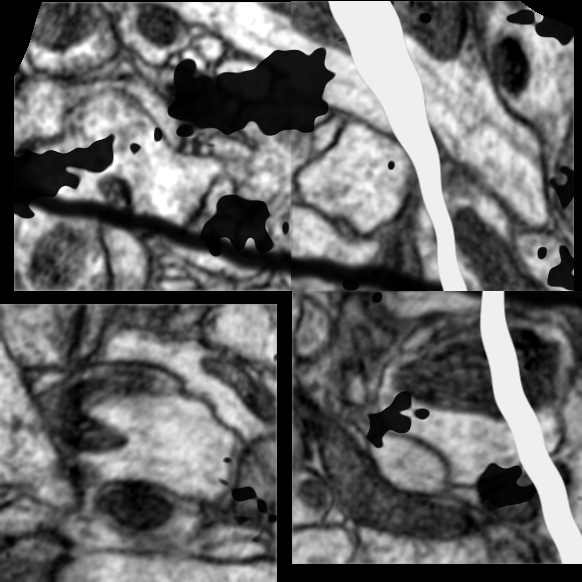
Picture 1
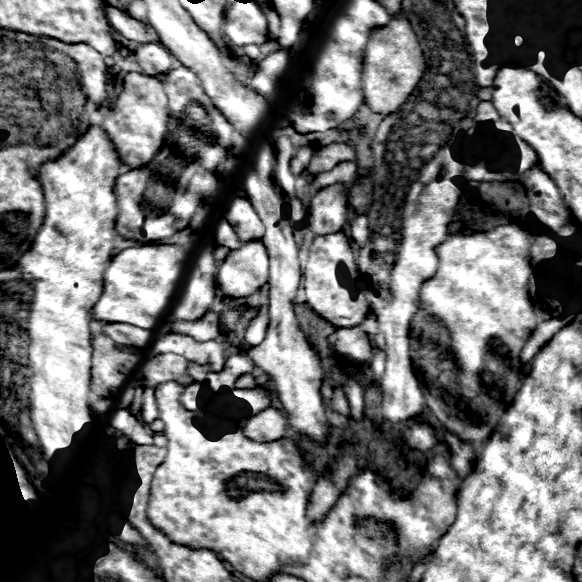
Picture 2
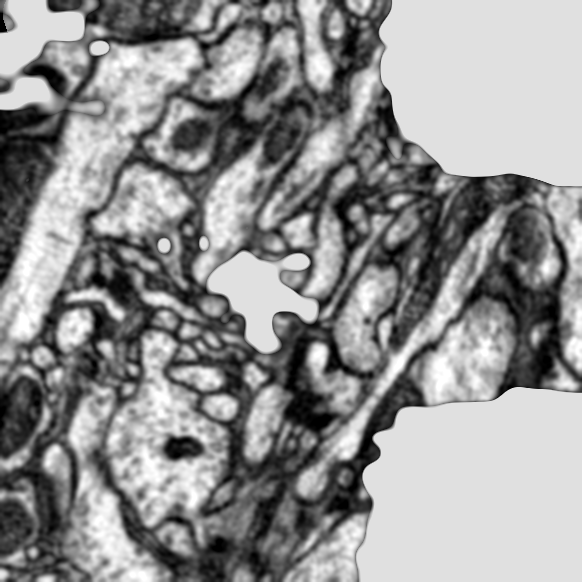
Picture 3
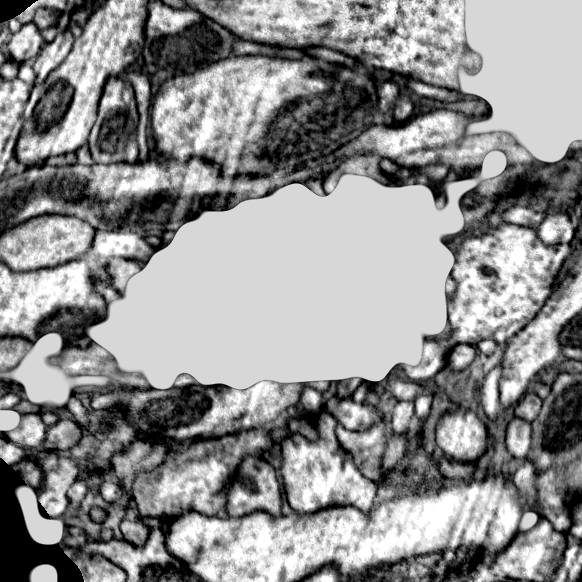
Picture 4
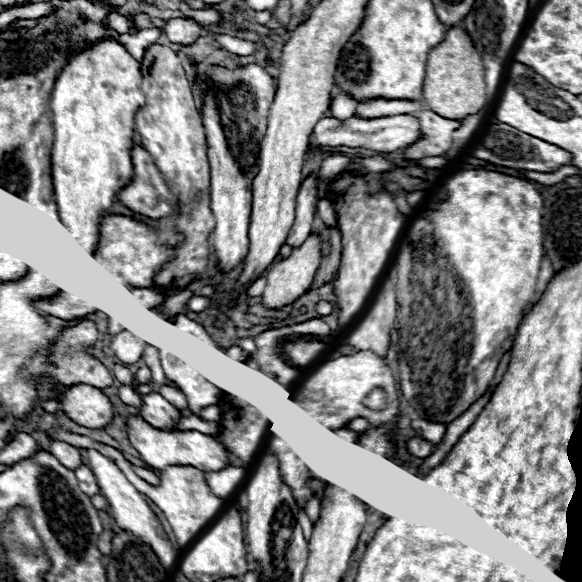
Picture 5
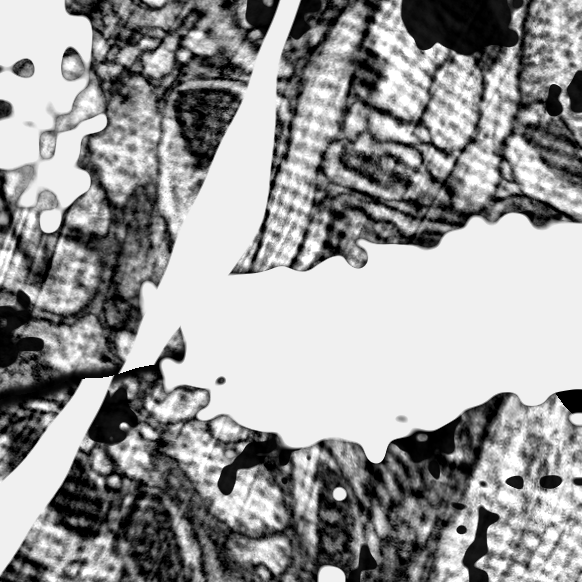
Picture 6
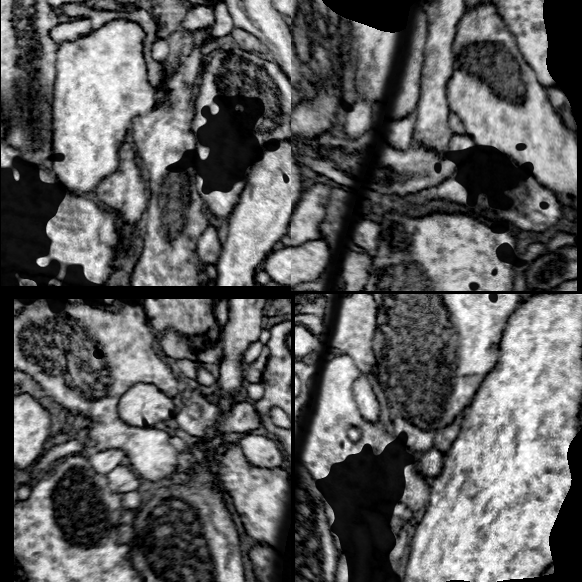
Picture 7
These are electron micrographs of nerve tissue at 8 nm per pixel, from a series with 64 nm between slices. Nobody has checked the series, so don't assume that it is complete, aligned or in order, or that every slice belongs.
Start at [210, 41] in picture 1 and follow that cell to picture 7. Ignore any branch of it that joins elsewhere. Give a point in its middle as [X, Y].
[108, 460]

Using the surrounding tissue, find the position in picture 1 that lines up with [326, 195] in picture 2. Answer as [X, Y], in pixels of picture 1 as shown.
[326, 353]

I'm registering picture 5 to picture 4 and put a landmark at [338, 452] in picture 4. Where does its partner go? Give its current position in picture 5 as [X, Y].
[138, 287]

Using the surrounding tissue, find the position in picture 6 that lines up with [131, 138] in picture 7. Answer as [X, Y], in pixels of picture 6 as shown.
[87, 163]

